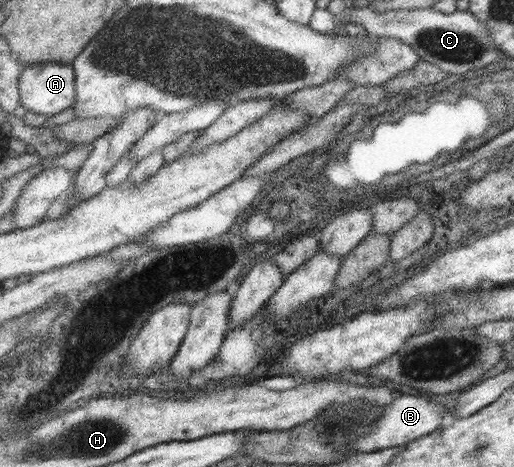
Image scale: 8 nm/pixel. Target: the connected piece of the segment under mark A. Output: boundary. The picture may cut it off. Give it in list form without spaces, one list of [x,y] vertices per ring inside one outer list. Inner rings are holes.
[[[45,62],[45,64],[33,64],[26,67],[25,73],[21,76],[21,103],[25,110],[43,114],[51,117],[52,115],[65,112],[68,108],[73,108],[77,104],[77,70],[69,63]]]

